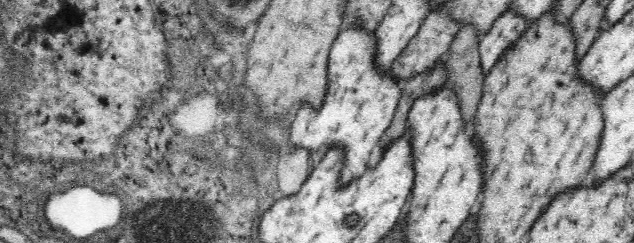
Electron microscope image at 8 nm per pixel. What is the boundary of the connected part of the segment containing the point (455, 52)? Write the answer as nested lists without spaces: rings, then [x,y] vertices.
[[[467,22],[453,36],[451,50],[447,54],[449,58],[447,60],[449,64],[447,84],[455,84],[455,90],[459,90],[463,114],[471,128],[473,128],[475,114],[483,98],[483,86],[485,86],[485,74],[481,68],[479,48],[481,48],[481,34],[473,22]]]

